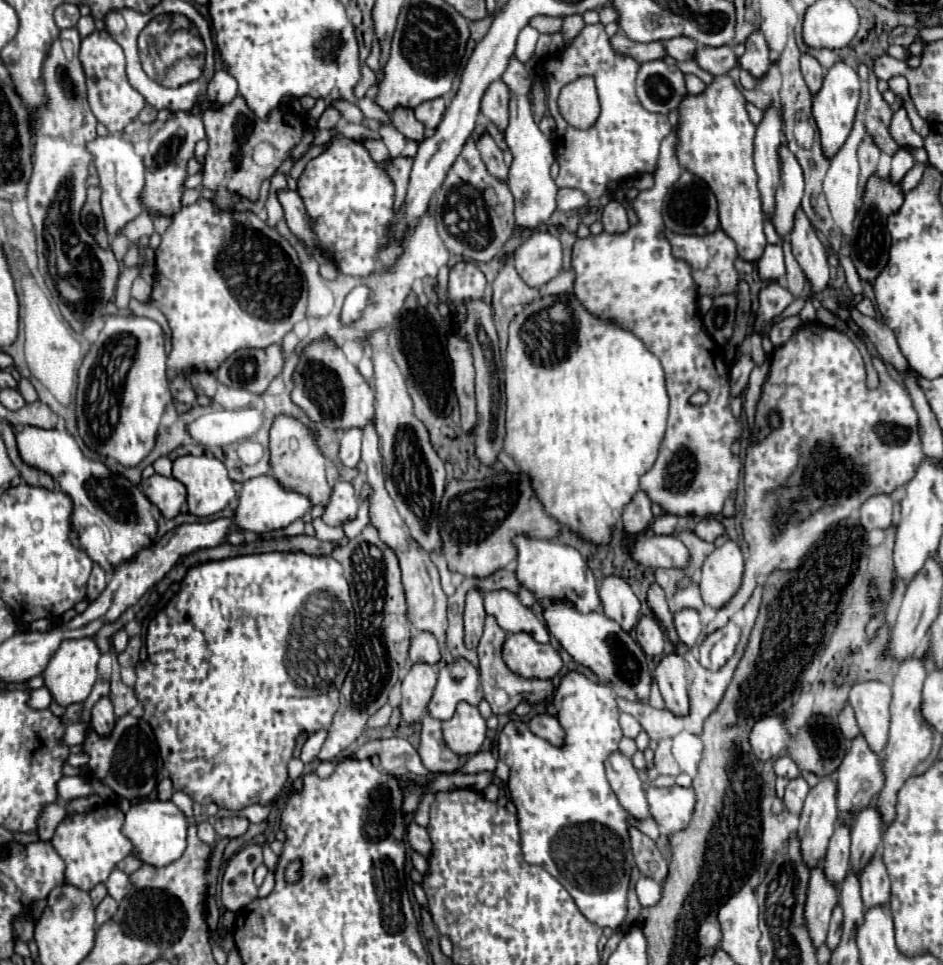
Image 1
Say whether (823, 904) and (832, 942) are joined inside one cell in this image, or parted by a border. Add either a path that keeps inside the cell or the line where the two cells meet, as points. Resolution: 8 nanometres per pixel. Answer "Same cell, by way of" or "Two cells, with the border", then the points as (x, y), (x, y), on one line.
Two cells, with the border (825, 944), (833, 909), (839, 904)

